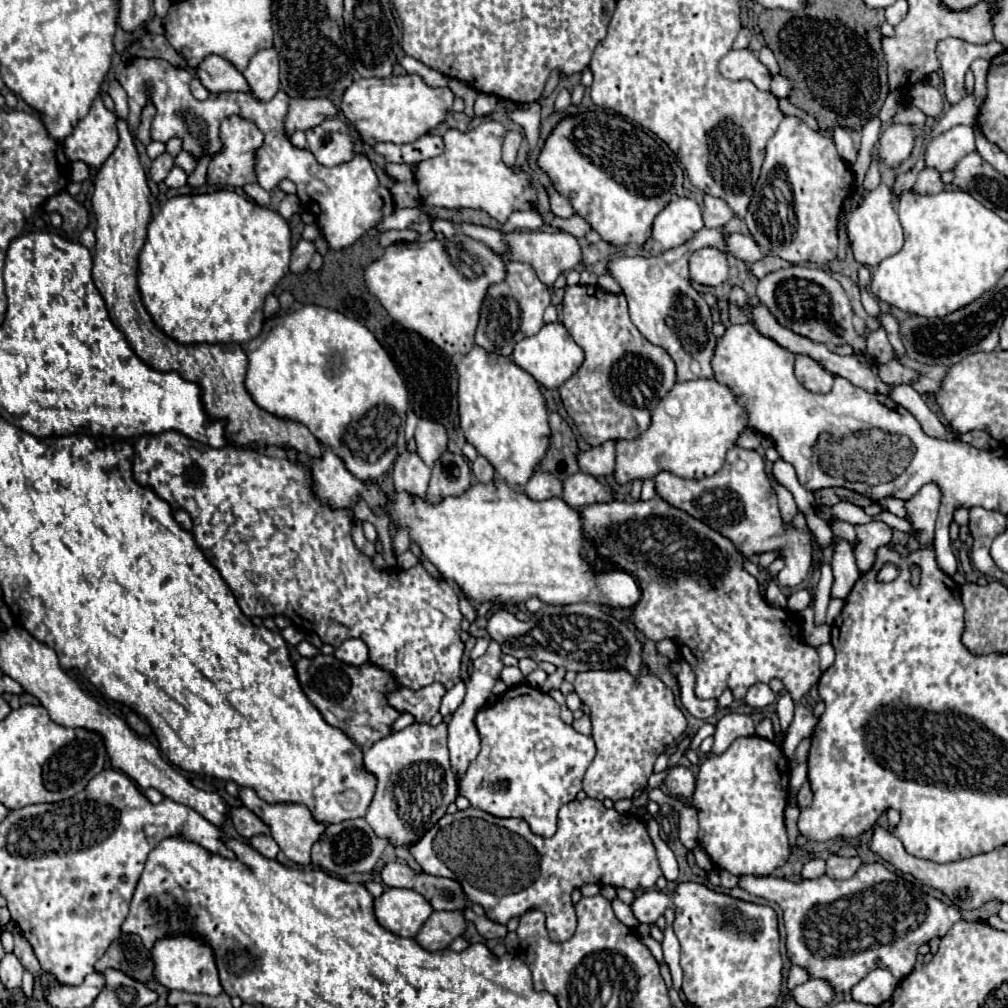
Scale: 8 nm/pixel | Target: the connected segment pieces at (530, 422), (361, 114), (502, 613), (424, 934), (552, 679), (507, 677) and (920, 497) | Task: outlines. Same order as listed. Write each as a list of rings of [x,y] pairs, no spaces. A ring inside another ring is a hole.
[[[473,346],[473,350],[459,358],[459,418],[461,428],[465,432],[467,442],[471,442],[481,456],[485,456],[495,468],[497,476],[509,482],[511,486],[525,486],[529,478],[535,474],[545,450],[549,450],[549,412],[545,406],[545,398],[537,380],[519,368],[513,360],[487,352],[481,346]]]
[[[403,74],[389,78],[361,78],[353,82],[341,100],[341,112],[349,124],[361,134],[363,142],[415,142],[427,132],[445,122],[453,106],[453,92],[449,88],[429,88],[419,74]]]
[[[577,602],[565,606],[543,604],[541,614],[533,616],[529,622],[517,620],[507,610],[499,608],[489,616],[487,622],[489,636],[499,642],[501,652],[515,658],[533,658],[535,662],[551,662],[567,670],[613,670],[627,668],[631,674],[639,674],[645,666],[641,660],[641,644],[625,622],[605,614],[597,604]],[[537,630],[537,636],[531,634]]]
[[[433,912],[429,920],[423,924],[421,932],[415,936],[415,940],[429,952],[445,950],[451,946],[451,942],[459,936],[463,936],[467,930],[467,920],[463,914],[457,912]]]
[[[557,668],[557,672],[551,674],[551,676],[545,680],[545,684],[541,686],[541,690],[545,690],[545,692],[557,690],[557,688],[561,686],[561,682],[563,682],[563,674],[565,674],[565,670],[563,670],[563,668]]]
[[[517,666],[513,668],[503,668],[501,670],[501,680],[507,684],[507,686],[515,686],[515,684],[521,684],[525,678],[521,674],[521,670]]]
[[[933,482],[925,484],[913,498],[905,502],[907,514],[913,522],[913,528],[917,530],[917,538],[923,544],[933,542],[933,528],[937,520],[939,502],[941,502],[941,490]]]

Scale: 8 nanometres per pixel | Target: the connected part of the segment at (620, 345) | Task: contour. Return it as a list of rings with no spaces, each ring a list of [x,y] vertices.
[[[567,286],[563,324],[585,352],[579,370],[559,388],[579,436],[591,446],[601,446],[607,440],[639,438],[649,428],[655,404],[675,384],[673,360],[663,348],[641,336],[629,318],[623,294],[603,292],[599,286]]]

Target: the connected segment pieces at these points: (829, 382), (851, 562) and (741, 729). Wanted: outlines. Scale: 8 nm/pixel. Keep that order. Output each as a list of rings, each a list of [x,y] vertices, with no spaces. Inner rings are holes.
[[[795,356],[795,376],[807,390],[817,394],[827,394],[833,386],[833,376],[807,356]]]
[[[839,538],[833,546],[833,558],[831,558],[831,568],[833,568],[833,588],[831,588],[831,598],[841,598],[845,600],[849,590],[853,588],[853,582],[861,576],[857,570],[853,546]]]
[[[725,714],[715,724],[715,754],[723,752],[735,738],[739,736],[753,736],[755,734],[755,722],[747,714]]]

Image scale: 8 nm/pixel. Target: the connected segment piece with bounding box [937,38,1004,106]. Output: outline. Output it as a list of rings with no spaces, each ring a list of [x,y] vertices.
[[[945,38],[937,44],[937,56],[943,70],[943,86],[945,86],[945,100],[955,106],[967,96],[965,90],[965,72],[969,64],[984,55],[984,59],[991,61],[997,54],[1004,51],[1001,44],[995,40],[985,46],[975,46],[957,38]]]

